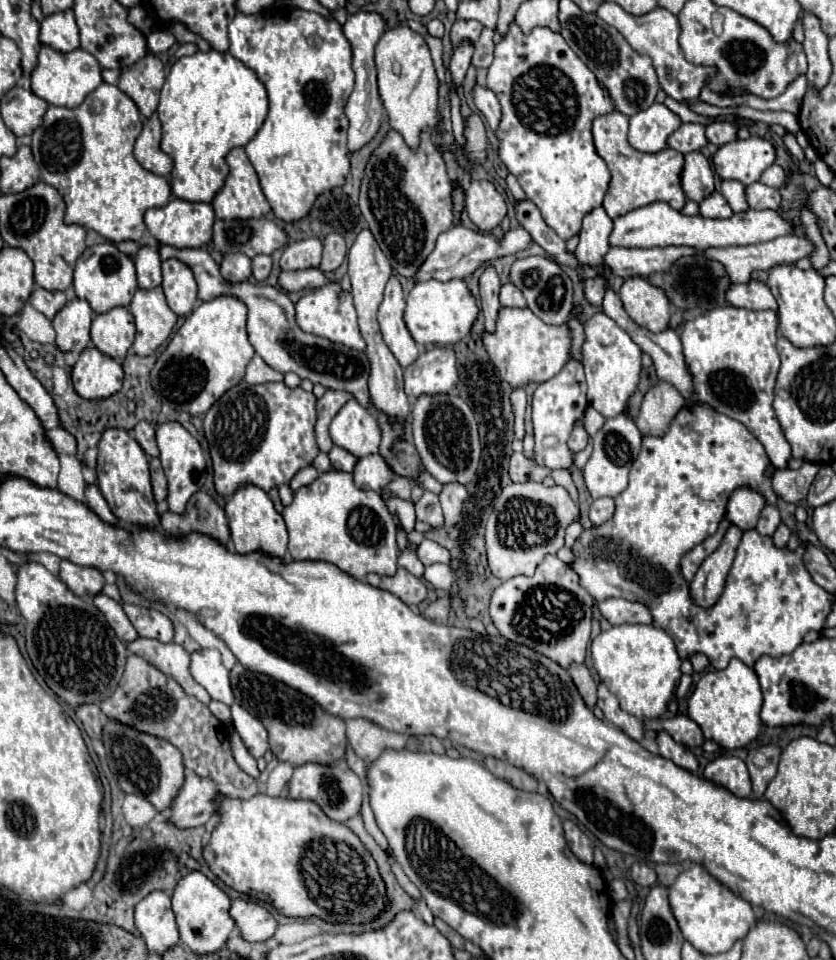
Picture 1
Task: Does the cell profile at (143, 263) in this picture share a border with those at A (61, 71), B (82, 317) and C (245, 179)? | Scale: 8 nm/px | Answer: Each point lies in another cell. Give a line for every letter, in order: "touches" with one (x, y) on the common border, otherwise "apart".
A: apart
B: apart
C: apart

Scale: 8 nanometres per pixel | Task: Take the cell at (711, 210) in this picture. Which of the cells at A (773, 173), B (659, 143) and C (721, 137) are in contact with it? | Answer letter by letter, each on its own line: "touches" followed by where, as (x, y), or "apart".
A: apart
B: apart
C: apart

